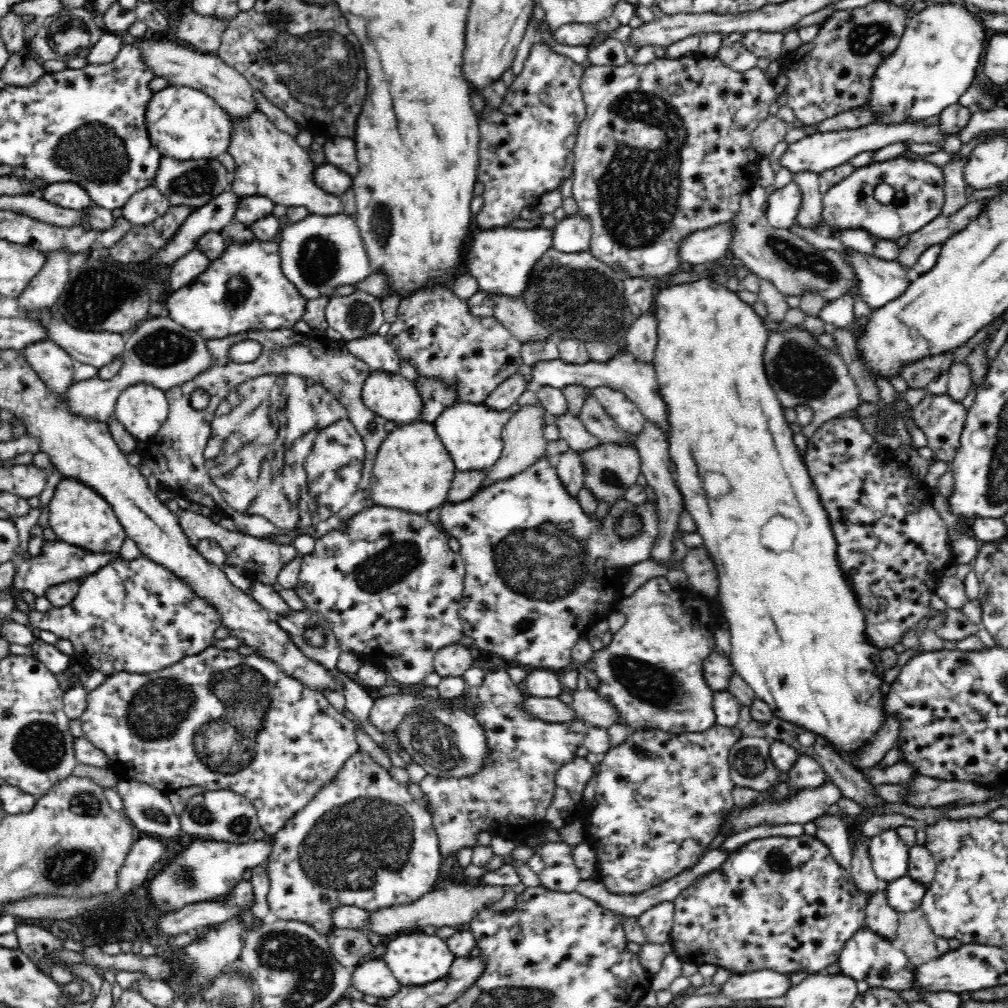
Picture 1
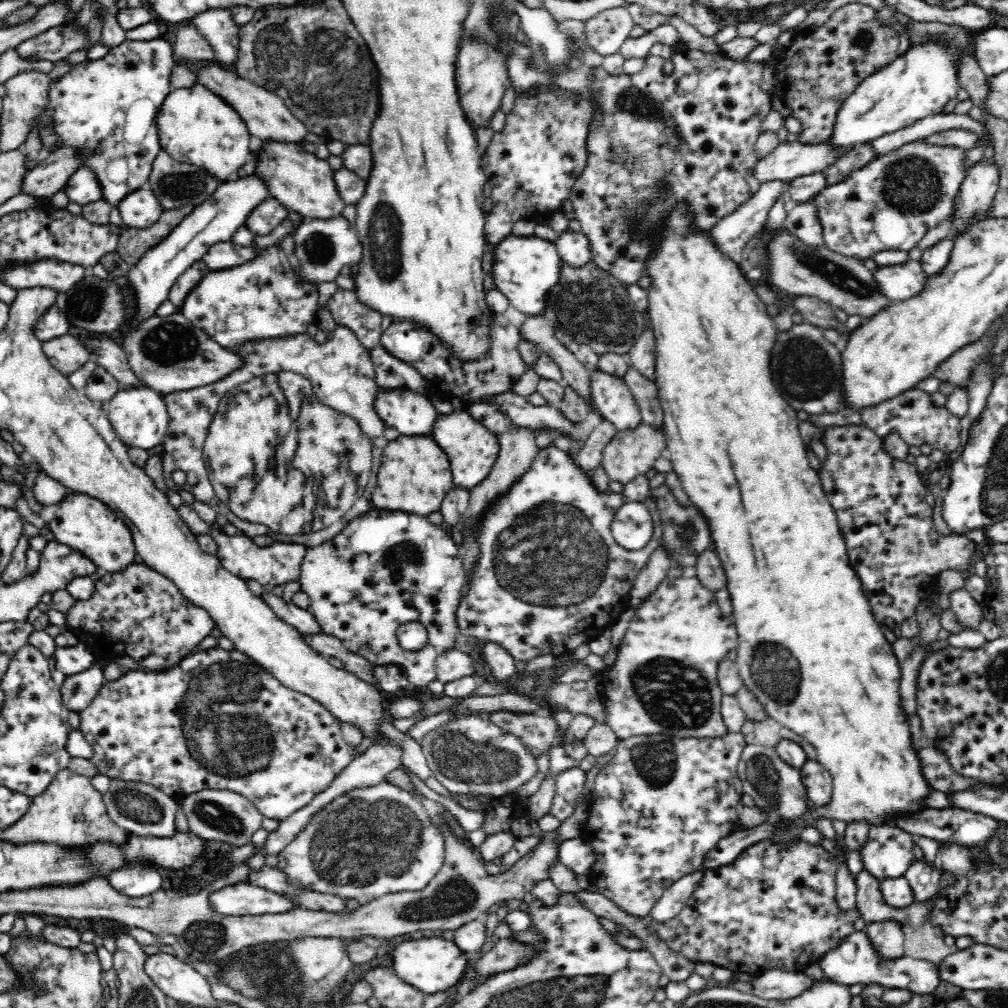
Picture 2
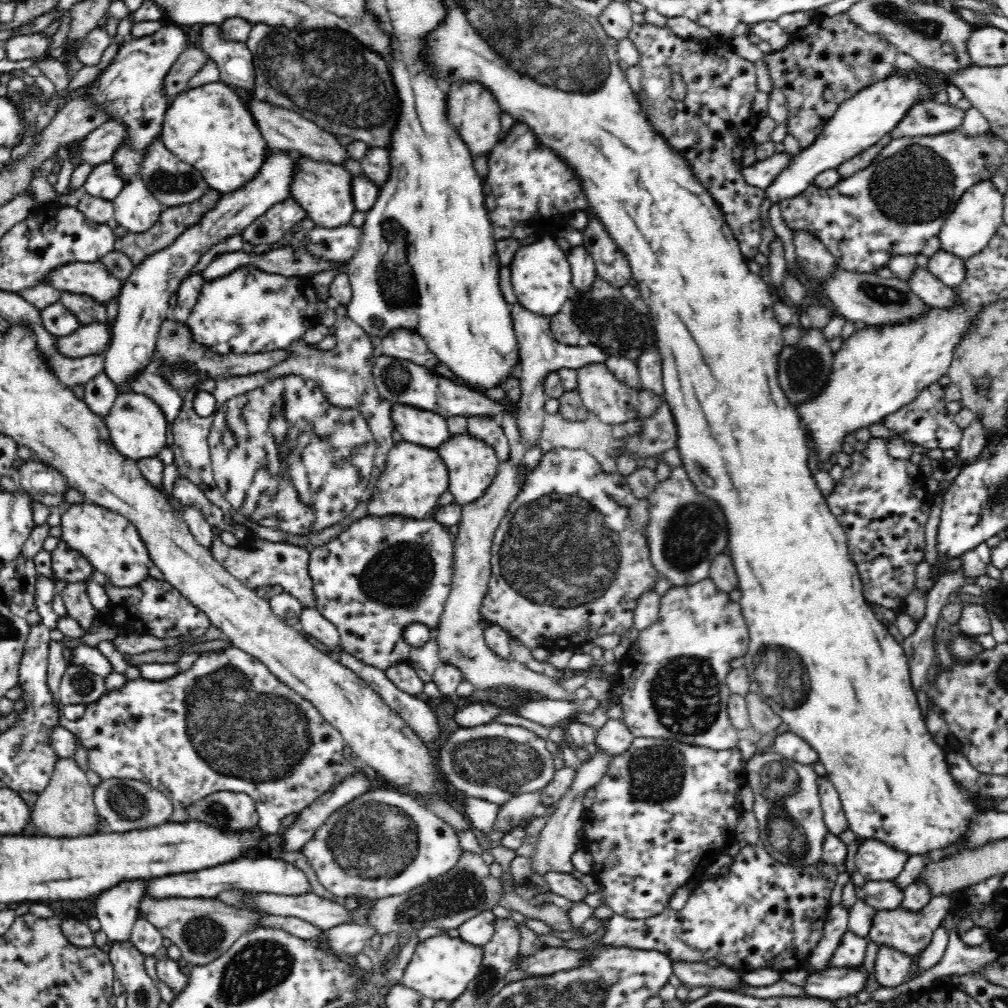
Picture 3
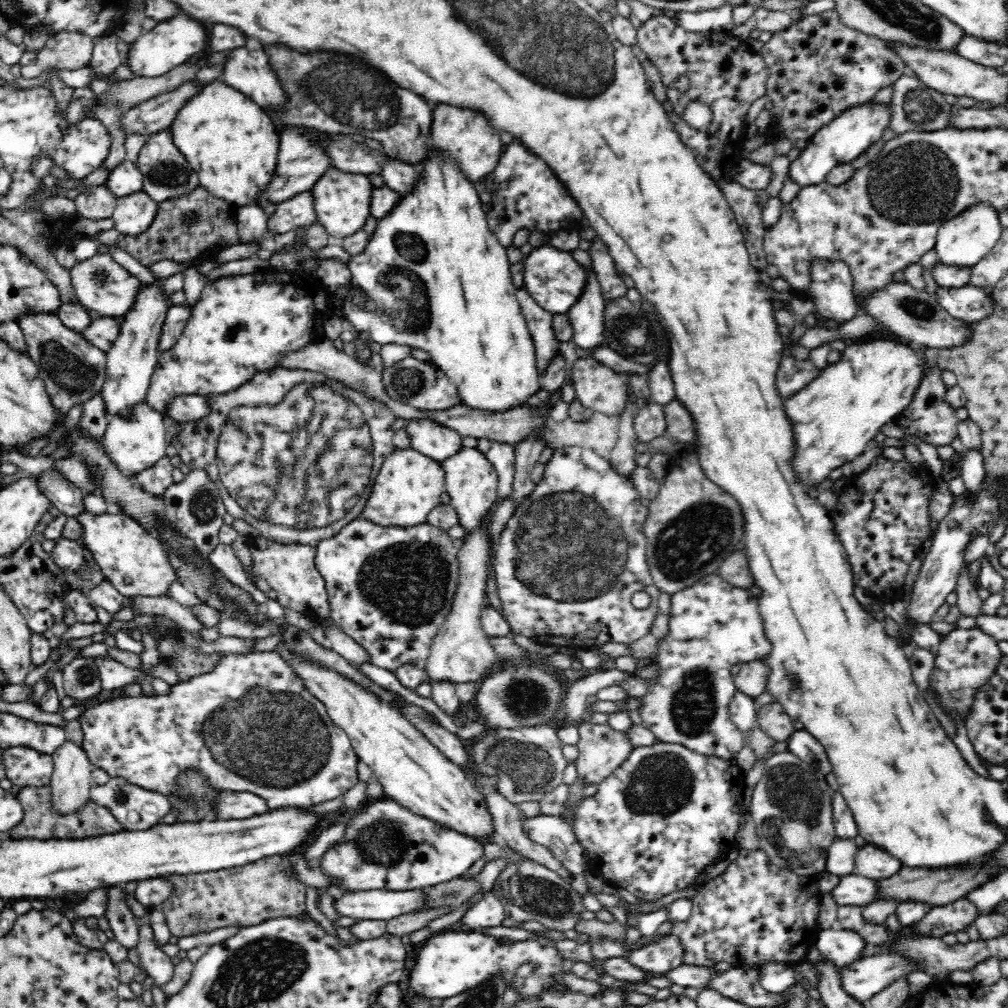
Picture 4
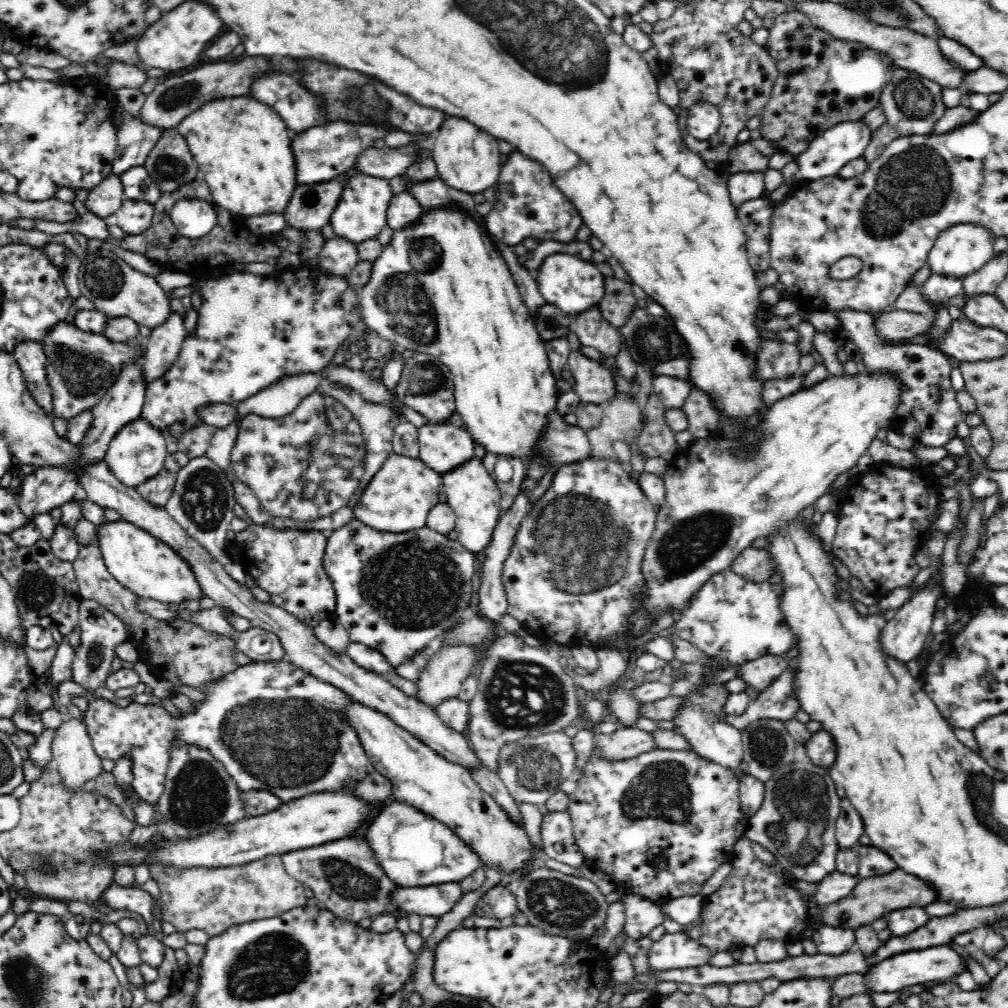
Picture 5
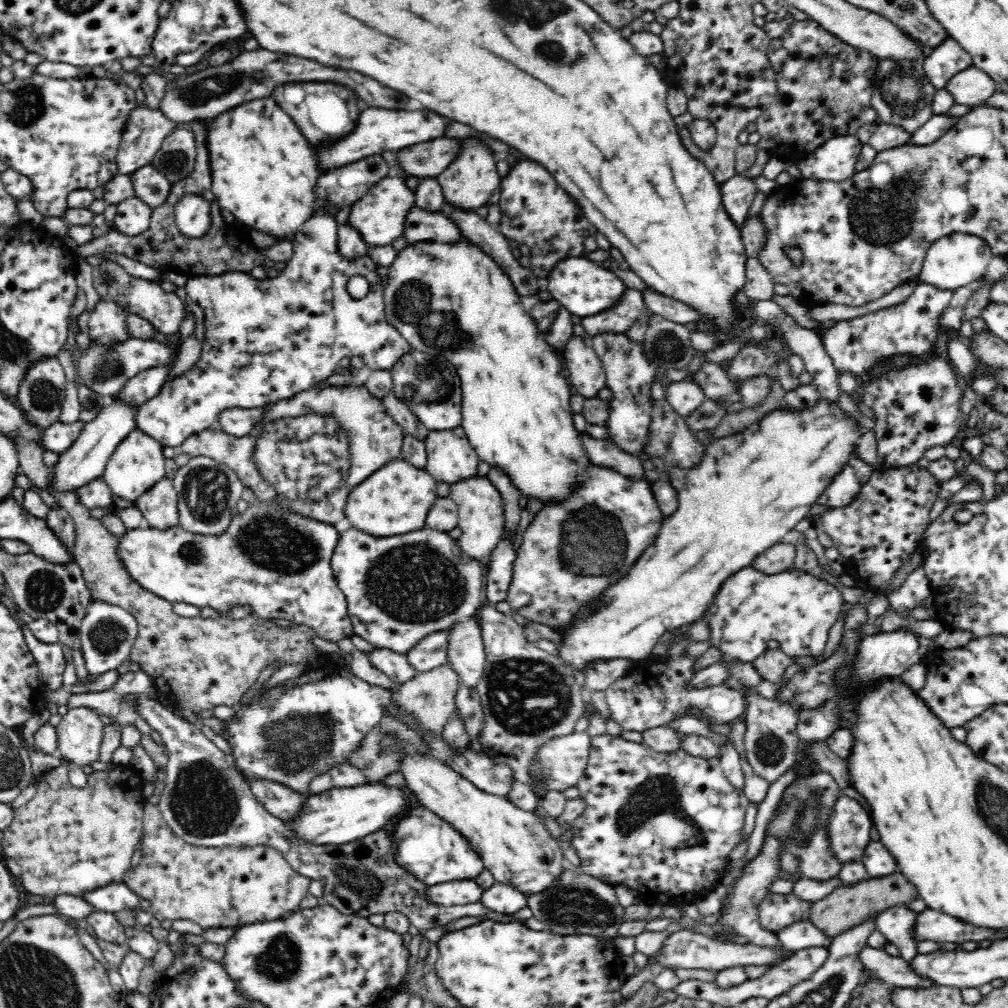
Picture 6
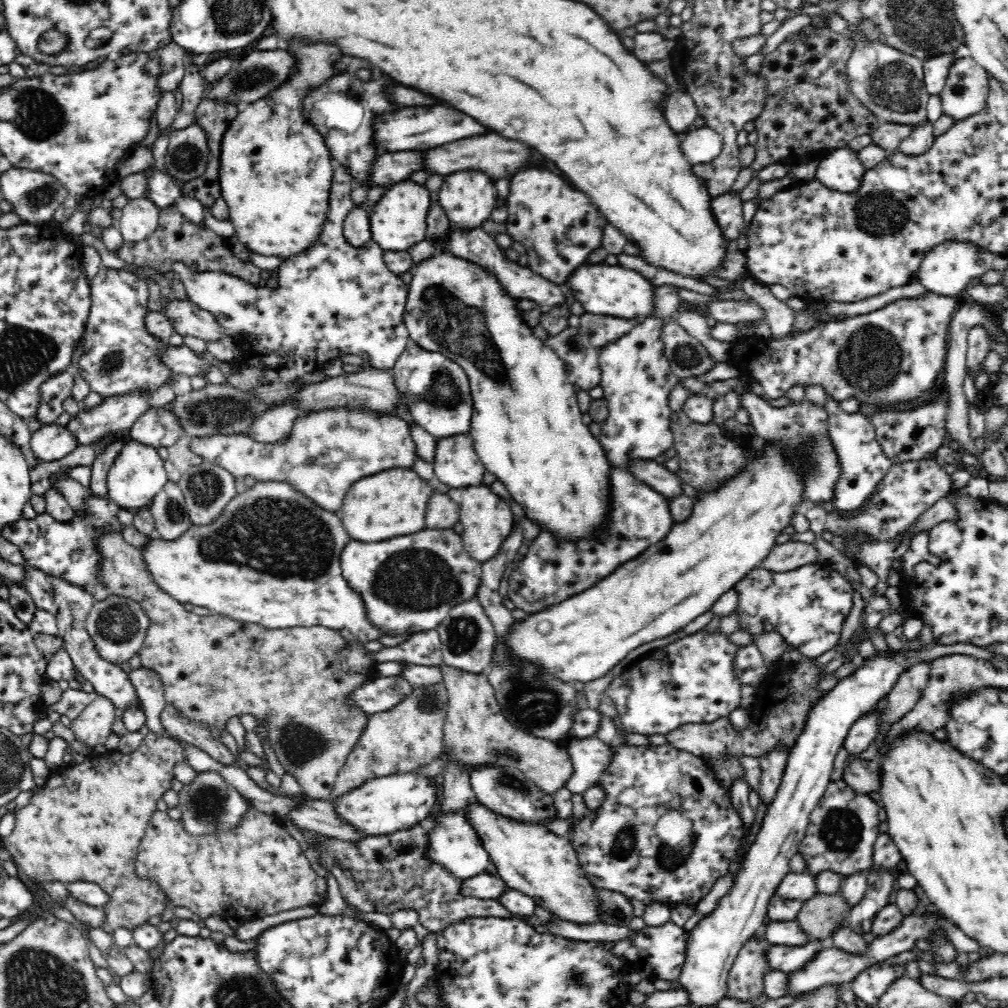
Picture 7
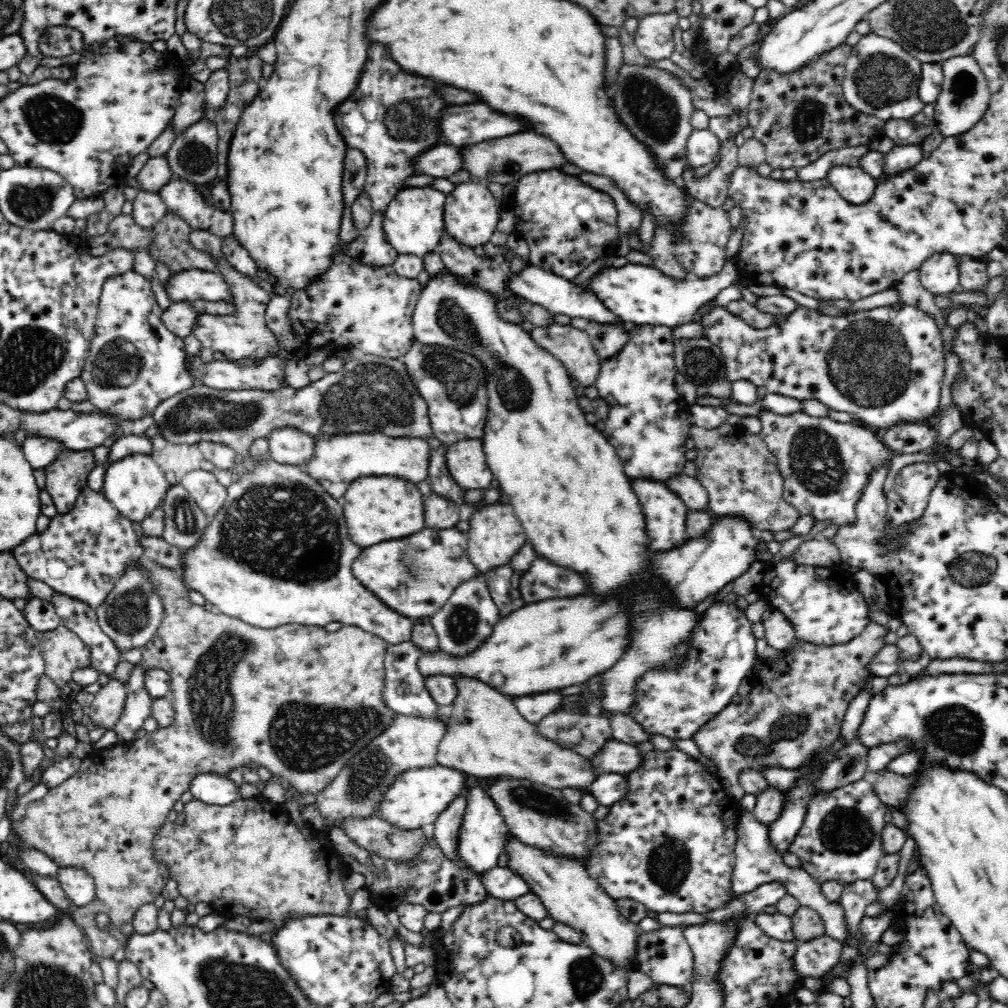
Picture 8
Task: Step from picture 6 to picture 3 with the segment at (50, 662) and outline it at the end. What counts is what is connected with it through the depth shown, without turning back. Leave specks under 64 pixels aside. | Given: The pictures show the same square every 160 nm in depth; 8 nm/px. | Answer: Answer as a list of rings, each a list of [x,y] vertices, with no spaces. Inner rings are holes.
[[[232,646],[218,651],[201,653],[191,668],[182,670],[169,679],[152,681],[140,676],[134,680],[126,680],[124,686],[118,686],[110,692],[106,691],[98,698],[97,702],[86,705],[86,710],[78,721],[68,721],[63,717],[60,720],[60,725],[79,738],[80,744],[87,752],[89,770],[97,772],[102,781],[112,778],[140,780],[163,792],[173,802],[175,808],[192,804],[192,802],[203,799],[213,792],[230,791],[247,794],[252,797],[254,805],[256,805],[259,816],[257,828],[262,833],[262,838],[278,833],[282,818],[310,806],[316,798],[322,796],[326,790],[330,790],[330,787],[340,784],[346,774],[360,769],[350,765],[347,758],[344,757],[345,740],[339,731],[321,716],[320,711],[309,700],[284,685],[260,660]]]

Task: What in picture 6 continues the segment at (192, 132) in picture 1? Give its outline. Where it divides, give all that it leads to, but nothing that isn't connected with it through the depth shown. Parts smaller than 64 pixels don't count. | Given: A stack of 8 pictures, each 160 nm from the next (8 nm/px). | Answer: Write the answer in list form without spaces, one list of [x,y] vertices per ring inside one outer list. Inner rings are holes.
[[[267,97],[244,102],[218,114],[204,124],[211,171],[211,190],[222,209],[229,210],[243,231],[256,229],[278,238],[289,236],[308,226],[314,210],[314,186],[321,175],[310,142],[300,133],[292,118]],[[136,104],[124,125],[115,158],[118,173],[132,175],[150,165],[164,140],[176,130],[177,124],[168,120],[158,109]]]

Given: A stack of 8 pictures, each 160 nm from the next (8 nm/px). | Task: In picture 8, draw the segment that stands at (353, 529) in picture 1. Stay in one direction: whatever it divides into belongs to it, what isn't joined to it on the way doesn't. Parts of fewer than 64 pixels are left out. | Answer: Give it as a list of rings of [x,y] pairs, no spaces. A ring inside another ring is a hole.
[[[456,527],[444,530],[426,528],[418,534],[378,542],[364,548],[352,562],[352,574],[394,613],[428,621],[450,600],[456,587],[480,576],[467,553],[467,536]]]

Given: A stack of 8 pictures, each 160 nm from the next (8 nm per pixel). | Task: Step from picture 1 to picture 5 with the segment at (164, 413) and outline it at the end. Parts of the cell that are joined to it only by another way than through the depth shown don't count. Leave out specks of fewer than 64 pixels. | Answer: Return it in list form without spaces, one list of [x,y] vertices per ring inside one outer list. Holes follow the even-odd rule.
[[[140,416],[140,418],[134,418],[132,422],[126,422],[114,434],[103,459],[108,463],[112,474],[117,476],[120,482],[135,488],[138,484],[146,482],[146,479],[152,478],[154,474],[158,474],[158,471],[166,466],[166,458],[171,456],[166,448],[168,446],[166,445],[164,431],[157,426],[152,426],[149,420]]]

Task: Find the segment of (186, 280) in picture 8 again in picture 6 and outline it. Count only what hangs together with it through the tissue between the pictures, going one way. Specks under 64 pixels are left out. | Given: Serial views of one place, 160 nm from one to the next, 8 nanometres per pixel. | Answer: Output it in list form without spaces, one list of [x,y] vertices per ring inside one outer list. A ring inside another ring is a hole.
[[[318,211],[313,217],[309,218],[307,227],[298,228],[294,232],[290,241],[293,245],[294,255],[286,262],[283,271],[274,274],[272,278],[256,279],[249,273],[238,271],[229,271],[218,276],[199,275],[188,278],[185,284],[187,296],[189,299],[197,302],[198,306],[202,306],[202,310],[204,310],[205,331],[204,339],[200,341],[200,356],[189,370],[182,373],[182,376],[170,378],[154,398],[150,398],[144,404],[140,404],[136,413],[137,427],[139,429],[158,440],[164,447],[173,446],[178,449],[180,444],[191,434],[200,432],[202,429],[218,427],[217,416],[226,408],[234,406],[244,409],[262,408],[262,406],[266,406],[270,402],[276,402],[276,400],[282,400],[282,398],[290,398],[290,396],[294,396],[294,394],[298,394],[302,390],[309,390],[312,386],[325,382],[328,377],[336,372],[336,366],[344,356],[362,356],[366,366],[369,366],[372,370],[390,371],[392,366],[400,360],[401,356],[413,350],[408,341],[402,338],[402,335],[389,322],[386,322],[386,318],[384,318],[384,297],[382,297],[384,287],[382,287],[382,277],[376,273],[378,265],[368,255],[362,259],[348,260],[339,254],[337,248],[336,230],[338,225],[336,225],[336,213],[336,211]],[[352,276],[363,276],[368,281],[368,292],[363,298],[354,298],[348,293],[346,284]]]

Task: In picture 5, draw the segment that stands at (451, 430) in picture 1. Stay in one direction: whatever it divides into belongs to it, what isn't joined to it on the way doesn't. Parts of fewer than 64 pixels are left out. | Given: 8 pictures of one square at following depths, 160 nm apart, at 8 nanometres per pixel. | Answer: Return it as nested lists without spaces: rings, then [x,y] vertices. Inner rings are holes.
[[[476,456],[454,466],[441,475],[442,490],[446,490],[447,503],[450,504],[456,515],[455,530],[458,533],[457,541],[471,553],[478,553],[489,545],[494,529],[500,520],[503,510],[500,508],[500,489],[494,477],[489,474],[483,461]]]

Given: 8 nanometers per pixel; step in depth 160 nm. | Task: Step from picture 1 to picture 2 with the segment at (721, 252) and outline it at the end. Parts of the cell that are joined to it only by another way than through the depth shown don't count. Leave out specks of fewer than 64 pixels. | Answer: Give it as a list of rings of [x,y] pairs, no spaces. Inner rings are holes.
[[[774,180],[771,182],[764,182],[761,184],[758,192],[750,197],[744,204],[734,208],[730,214],[727,214],[724,218],[720,218],[716,224],[708,232],[709,240],[713,242],[715,248],[719,252],[722,252],[728,258],[732,259],[734,262],[740,263],[742,260],[742,250],[746,247],[746,244],[751,241],[751,239],[766,227],[768,211],[778,196],[784,196],[786,202],[789,205],[788,190],[790,181],[780,181]]]

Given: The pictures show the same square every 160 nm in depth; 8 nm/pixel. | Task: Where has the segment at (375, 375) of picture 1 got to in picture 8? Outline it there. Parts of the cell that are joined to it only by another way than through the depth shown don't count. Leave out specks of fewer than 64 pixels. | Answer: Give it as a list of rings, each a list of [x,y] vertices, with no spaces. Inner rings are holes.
[[[470,438],[444,445],[446,469],[464,490],[490,488],[493,474],[488,468],[482,442],[482,439]]]

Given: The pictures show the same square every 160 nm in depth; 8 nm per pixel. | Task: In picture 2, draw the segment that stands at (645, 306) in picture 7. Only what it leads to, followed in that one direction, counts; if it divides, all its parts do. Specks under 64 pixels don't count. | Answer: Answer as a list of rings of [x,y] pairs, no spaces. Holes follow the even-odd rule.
[[[535,235],[504,238],[493,246],[491,277],[499,290],[516,310],[526,314],[544,312],[550,288],[560,280],[560,266],[563,260],[558,255],[554,242],[543,240]]]

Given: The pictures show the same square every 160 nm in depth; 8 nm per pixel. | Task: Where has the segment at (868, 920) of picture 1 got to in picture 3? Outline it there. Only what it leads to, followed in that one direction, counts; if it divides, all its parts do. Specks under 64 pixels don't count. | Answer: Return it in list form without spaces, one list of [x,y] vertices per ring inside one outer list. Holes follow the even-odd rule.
[[[878,944],[874,963],[877,981],[884,986],[900,986],[910,972],[912,957],[887,944]]]

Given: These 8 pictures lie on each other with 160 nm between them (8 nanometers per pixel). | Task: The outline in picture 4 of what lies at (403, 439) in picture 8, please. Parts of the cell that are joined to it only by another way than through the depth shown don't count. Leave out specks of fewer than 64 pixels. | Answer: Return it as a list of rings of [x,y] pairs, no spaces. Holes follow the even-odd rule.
[[[276,367],[269,371],[257,372],[246,385],[239,387],[237,390],[232,390],[223,395],[218,394],[217,397],[208,397],[208,399],[210,412],[208,412],[207,417],[196,421],[180,422],[180,434],[171,441],[177,448],[177,454],[180,456],[181,461],[191,469],[202,469],[208,473],[210,480],[214,481],[216,486],[218,486],[218,491],[222,495],[222,503],[224,503],[224,508],[230,516],[233,516],[235,519],[245,520],[256,527],[259,534],[264,538],[283,545],[298,543],[315,547],[320,540],[332,538],[346,524],[356,519],[356,516],[362,510],[360,508],[351,510],[351,508],[360,500],[362,492],[370,486],[368,484],[370,468],[372,468],[370,480],[376,480],[382,462],[395,449],[392,443],[392,436],[394,436],[395,432],[392,424],[394,424],[395,414],[390,410],[390,407],[380,402],[377,398],[368,396],[365,392],[348,387],[348,385],[342,385],[342,382],[333,380],[333,378],[326,376],[322,372]],[[288,466],[294,470],[292,474],[284,474]],[[310,468],[312,468],[312,472],[310,472]],[[328,504],[330,504],[330,508],[328,508]],[[337,520],[338,522],[336,522]],[[322,526],[326,526],[326,528],[322,528]]]

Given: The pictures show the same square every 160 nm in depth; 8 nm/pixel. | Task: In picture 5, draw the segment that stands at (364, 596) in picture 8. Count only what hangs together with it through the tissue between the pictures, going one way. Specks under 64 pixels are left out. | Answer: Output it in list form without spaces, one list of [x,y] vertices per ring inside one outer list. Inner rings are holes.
[[[124,519],[104,521],[96,526],[98,548],[108,572],[126,590],[139,598],[152,598],[164,603],[182,602],[203,598],[188,563],[174,552],[172,547],[158,540],[142,528]],[[251,523],[246,530],[235,534],[236,543],[244,547],[245,558],[241,564],[245,572],[250,572],[260,589],[270,593],[272,603],[282,608],[292,617],[298,618],[302,623],[314,628],[323,621],[335,621],[337,597],[332,582],[322,566],[325,554],[327,534],[320,531],[297,531],[271,529]]]

